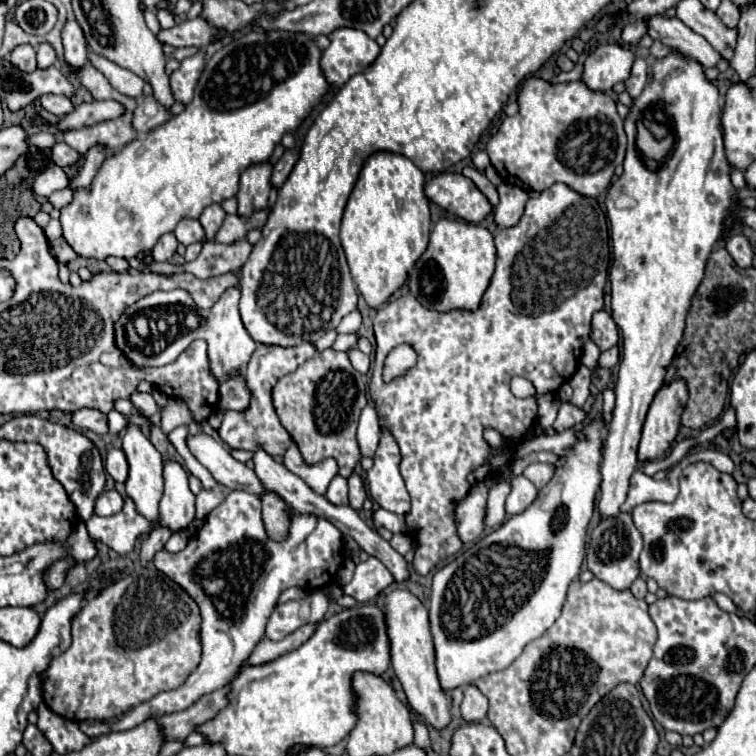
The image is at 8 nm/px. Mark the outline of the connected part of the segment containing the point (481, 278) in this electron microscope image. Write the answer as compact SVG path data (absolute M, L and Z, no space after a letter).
M439 218L431 230L431 240L425 254L417 260L409 274L411 294L431 310L465 308L475 310L495 270L495 244L489 230L455 218Z

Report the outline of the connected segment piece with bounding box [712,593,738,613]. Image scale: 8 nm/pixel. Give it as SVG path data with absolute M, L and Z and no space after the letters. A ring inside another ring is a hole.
M715 593L712 595L712 598L723 611L728 613L736 613L738 608L727 595L722 593Z

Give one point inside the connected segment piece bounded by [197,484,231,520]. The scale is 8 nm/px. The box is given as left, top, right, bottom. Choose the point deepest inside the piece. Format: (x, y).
(208, 499)

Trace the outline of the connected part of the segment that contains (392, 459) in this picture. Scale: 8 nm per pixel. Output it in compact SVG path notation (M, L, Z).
M383 428L381 442L375 452L373 468L367 472L367 488L371 498L389 512L405 514L409 510L409 494L399 474L399 448L393 436Z

